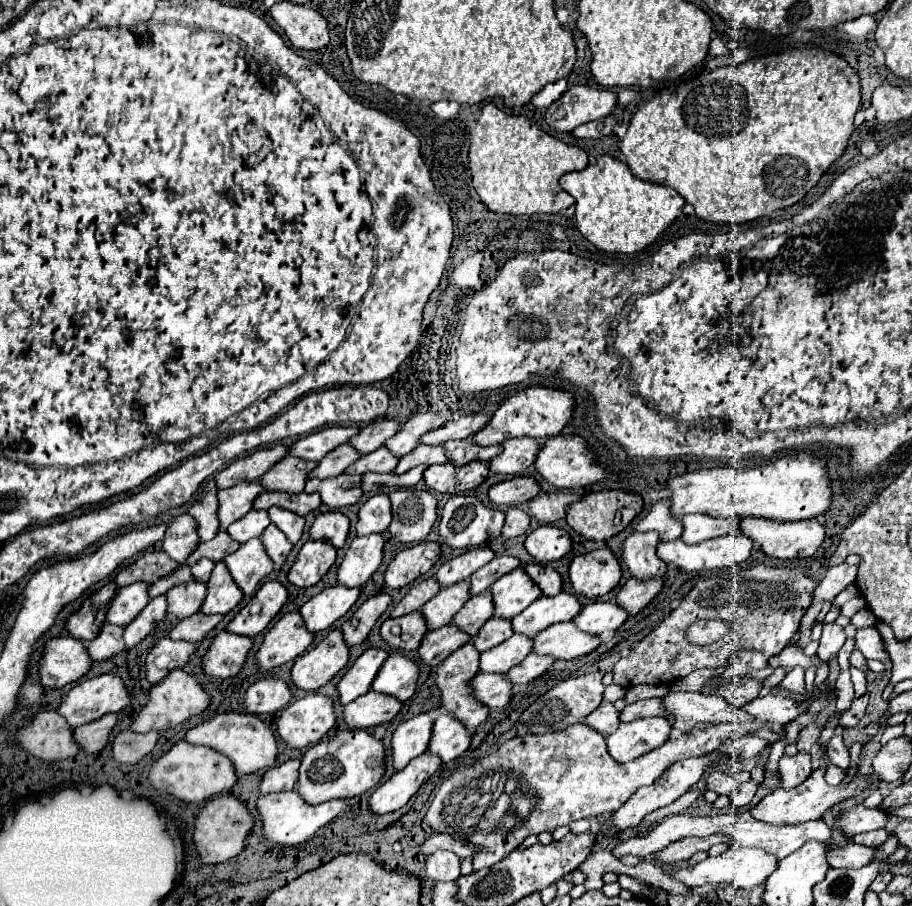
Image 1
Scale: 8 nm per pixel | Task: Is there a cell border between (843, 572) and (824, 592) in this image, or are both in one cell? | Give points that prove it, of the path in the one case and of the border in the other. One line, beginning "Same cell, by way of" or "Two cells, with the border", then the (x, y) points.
Same cell, by way of (830, 579)

